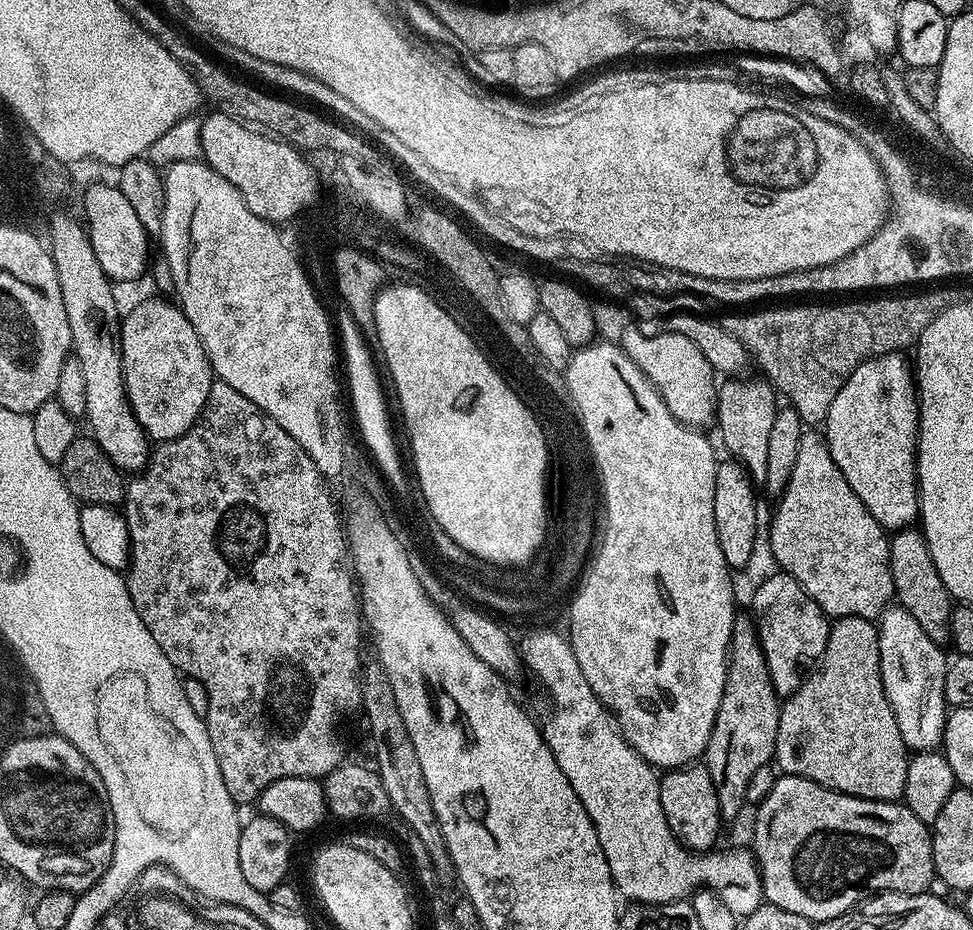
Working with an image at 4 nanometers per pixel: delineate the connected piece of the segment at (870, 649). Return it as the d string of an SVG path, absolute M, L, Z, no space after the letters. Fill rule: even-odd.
M842 616L831 621L828 629L826 650L818 661L818 667L800 683L798 691L793 696L787 697L780 706L774 764L781 773L789 776L801 776L810 782L818 782L824 788L833 788L836 792L845 792L848 796L857 796L863 800L887 800L889 802L896 802L903 797L906 770L908 769L908 761L910 759L910 749L902 742L902 733L898 730L898 722L894 718L894 710L890 706L890 702L886 698L886 690L882 686L880 655L878 654L879 637L879 627L873 621L867 620L866 618Z

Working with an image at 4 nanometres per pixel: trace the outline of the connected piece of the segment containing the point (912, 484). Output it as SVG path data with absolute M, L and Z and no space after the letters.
M887 352L863 360L848 375L842 390L830 402L830 410L824 419L822 431L830 446L838 470L850 482L850 490L862 498L862 506L874 514L874 518L886 530L899 530L917 523L920 514L920 488L916 484L916 438L920 435L920 400L916 397L916 377L907 355Z

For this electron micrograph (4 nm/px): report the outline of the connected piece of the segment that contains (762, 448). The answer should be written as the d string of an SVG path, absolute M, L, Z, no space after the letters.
M728 378L719 385L716 393L715 427L720 427L720 440L724 443L727 455L740 463L748 471L753 481L762 482L766 478L766 441L770 438L770 430L774 426L774 418L778 411L778 393L767 379L740 380L744 378Z

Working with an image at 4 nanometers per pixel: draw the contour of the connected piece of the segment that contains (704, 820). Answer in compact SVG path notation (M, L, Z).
M703 763L685 764L683 768L665 771L660 776L660 812L666 814L668 828L685 848L699 854L717 847L722 817L714 778Z

